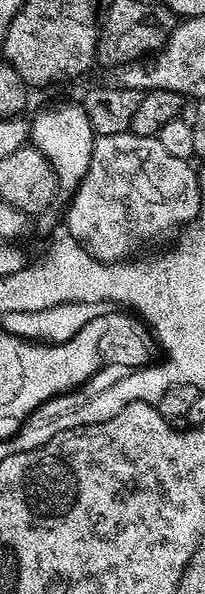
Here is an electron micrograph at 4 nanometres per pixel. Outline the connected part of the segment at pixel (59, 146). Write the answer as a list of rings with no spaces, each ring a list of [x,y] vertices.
[[[78,101],[47,106],[29,122],[30,145],[39,150],[41,156],[45,156],[45,160],[49,160],[59,181],[60,191],[63,192],[74,192],[81,180],[85,180],[96,137],[95,129],[89,124],[89,116],[85,116],[85,108]]]

